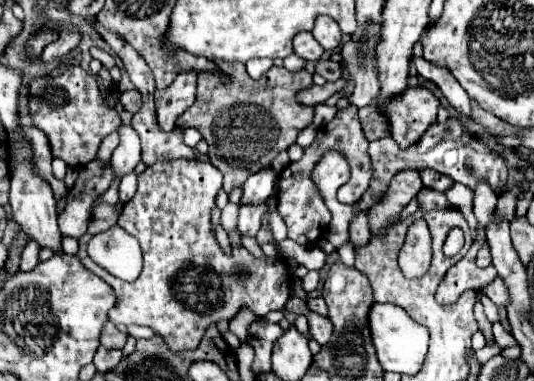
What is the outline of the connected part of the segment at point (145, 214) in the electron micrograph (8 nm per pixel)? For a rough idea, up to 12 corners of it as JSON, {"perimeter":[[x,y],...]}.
{"perimeter":[[202,159],[138,175],[118,225],[144,267],[108,319],[172,351],[240,307],[284,311],[284,259],[226,255],[210,231],[222,173]]}

